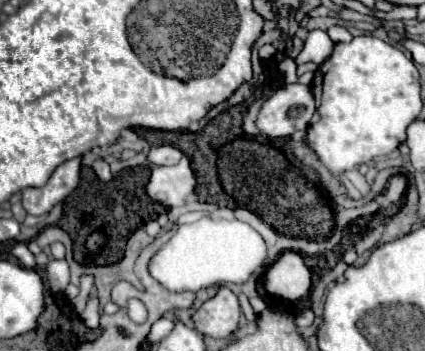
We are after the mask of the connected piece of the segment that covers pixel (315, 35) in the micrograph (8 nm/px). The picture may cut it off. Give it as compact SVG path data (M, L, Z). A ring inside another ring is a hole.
M315 29L309 31L309 37L305 39L305 47L295 59L299 65L313 61L315 65L321 65L325 59L329 59L334 47L334 42L330 39L327 32Z

